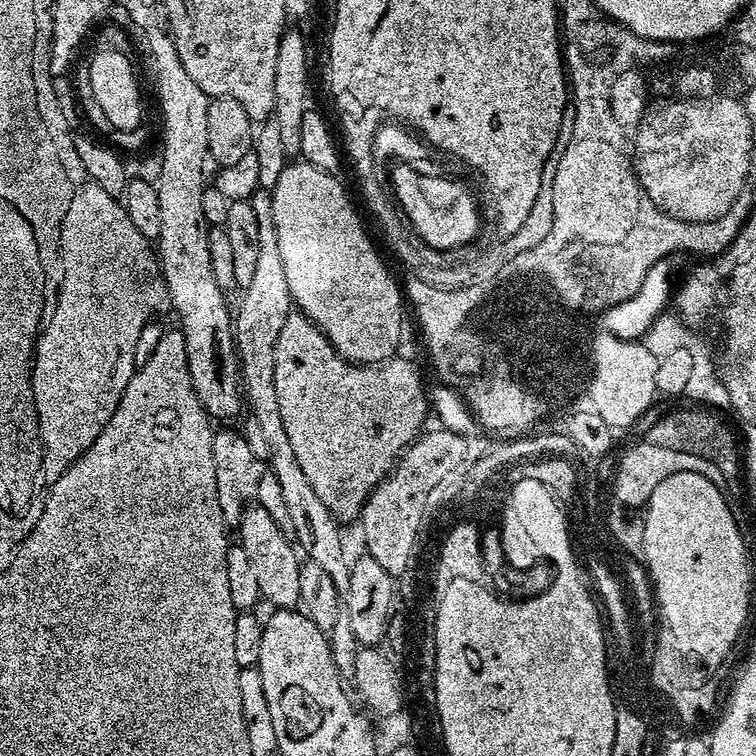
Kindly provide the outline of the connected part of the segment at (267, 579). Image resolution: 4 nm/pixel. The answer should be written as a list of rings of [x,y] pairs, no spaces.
[[[255,502],[247,505],[244,513],[240,515],[238,531],[240,531],[238,544],[246,550],[246,555],[250,558],[251,569],[255,571],[261,597],[265,601],[268,599],[272,603],[273,609],[295,609],[300,603],[298,574],[302,560],[290,539],[289,533],[283,532],[278,526],[278,522],[274,522],[274,518],[270,518],[269,512]]]

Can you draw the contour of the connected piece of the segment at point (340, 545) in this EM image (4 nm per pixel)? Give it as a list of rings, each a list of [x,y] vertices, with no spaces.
[[[258,190],[253,194],[250,203],[258,219],[258,266],[254,269],[254,278],[250,286],[246,286],[239,293],[240,305],[235,305],[232,321],[236,355],[240,358],[242,400],[254,418],[255,431],[260,432],[260,440],[265,448],[263,451],[266,453],[268,464],[274,470],[274,478],[278,478],[278,487],[282,490],[286,510],[290,513],[290,523],[294,526],[294,540],[299,551],[307,559],[318,562],[318,566],[322,566],[322,570],[330,574],[336,589],[344,593],[350,586],[350,560],[349,557],[344,557],[344,540],[340,537],[341,525],[336,517],[330,514],[330,510],[326,510],[322,498],[314,494],[306,474],[302,474],[302,466],[298,466],[298,457],[290,446],[290,438],[282,422],[282,409],[278,407],[278,390],[274,390],[274,346],[278,346],[278,334],[282,334],[282,325],[294,311],[294,305],[290,286],[286,283],[282,254],[279,252],[272,197],[267,191]]]

